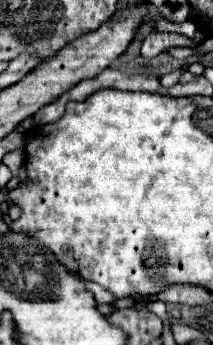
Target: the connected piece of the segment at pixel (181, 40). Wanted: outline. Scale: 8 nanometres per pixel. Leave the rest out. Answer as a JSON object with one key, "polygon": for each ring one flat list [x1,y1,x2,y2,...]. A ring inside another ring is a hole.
{"polygon":[[152,33,152,35,148,35,146,39,144,39,144,43,142,43,142,57,146,57,146,59,152,59,152,57,156,57,158,53,162,53,162,51,166,51,166,49,170,49,170,47,194,47,194,43,188,39,188,37,184,37,184,35,178,35,178,33]]}

